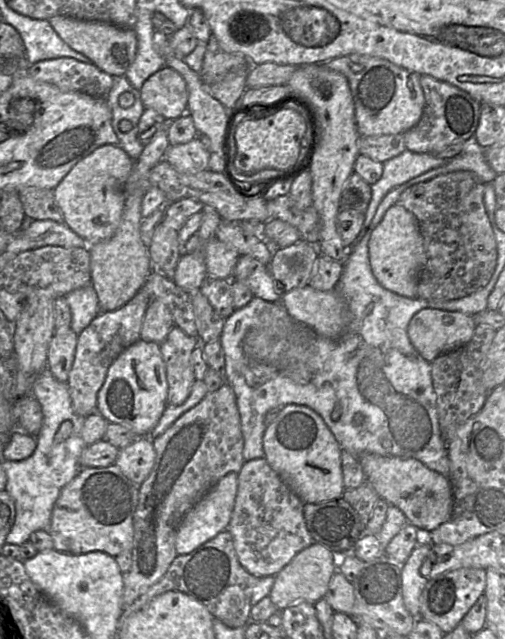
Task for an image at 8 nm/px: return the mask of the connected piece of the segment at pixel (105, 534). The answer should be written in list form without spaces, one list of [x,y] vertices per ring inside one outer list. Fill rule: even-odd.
[[[114,464],[100,468],[81,468],[63,487],[54,505],[49,526],[54,549],[70,554],[101,551],[115,558],[124,551],[131,551],[139,486]]]

